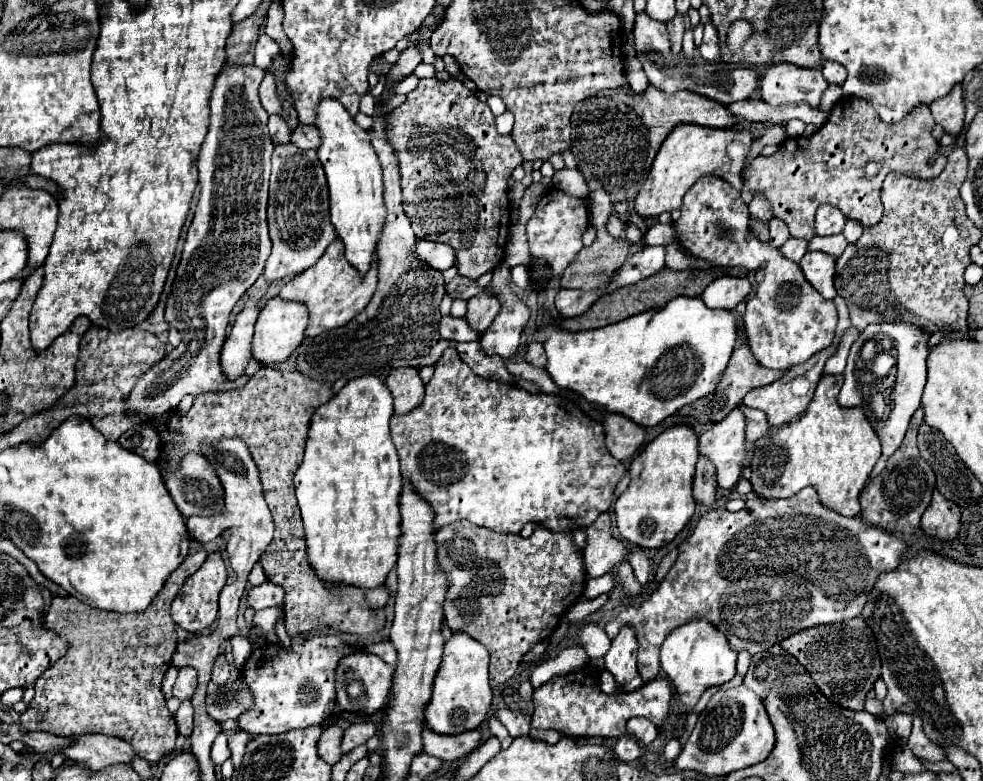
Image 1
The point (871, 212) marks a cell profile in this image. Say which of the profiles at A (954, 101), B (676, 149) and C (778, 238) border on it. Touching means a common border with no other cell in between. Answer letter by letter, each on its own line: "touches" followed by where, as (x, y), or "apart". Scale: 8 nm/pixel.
A: touches (931, 114)
B: touches (740, 174)
C: touches (784, 222)

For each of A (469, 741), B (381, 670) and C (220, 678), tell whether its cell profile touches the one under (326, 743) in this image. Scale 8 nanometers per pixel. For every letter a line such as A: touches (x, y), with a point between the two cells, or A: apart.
A: apart
B: apart
C: apart

